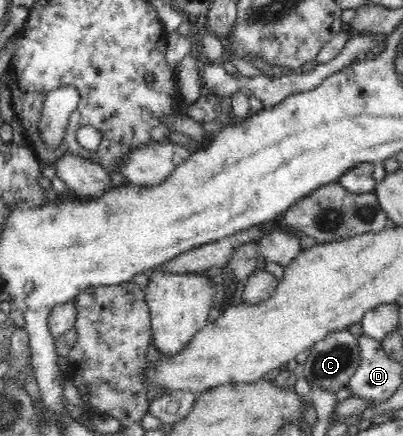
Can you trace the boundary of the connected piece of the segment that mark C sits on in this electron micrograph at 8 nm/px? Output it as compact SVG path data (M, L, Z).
M344 329L328 334L310 349L306 362L299 370L310 386L324 388L335 394L343 386L347 387L361 362L358 337Z

